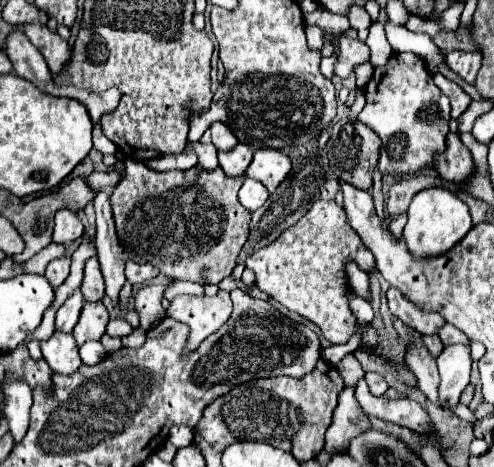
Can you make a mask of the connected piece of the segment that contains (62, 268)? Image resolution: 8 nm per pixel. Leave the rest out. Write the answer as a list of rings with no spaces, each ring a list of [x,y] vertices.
[[[67,257],[51,261],[45,269],[45,279],[49,281],[49,285],[53,289],[57,289],[67,279],[67,275],[69,275],[69,259]]]

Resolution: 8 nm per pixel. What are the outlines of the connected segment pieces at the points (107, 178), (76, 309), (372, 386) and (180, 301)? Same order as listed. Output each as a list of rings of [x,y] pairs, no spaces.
[[[111,169],[109,173],[99,173],[99,171],[93,171],[89,177],[87,177],[87,183],[89,183],[89,187],[91,189],[99,189],[99,187],[103,187],[103,189],[109,189],[109,187],[115,187],[117,185],[117,181],[119,181],[119,173],[115,171],[115,169]]]
[[[75,289],[73,295],[59,307],[55,327],[63,329],[63,331],[73,331],[81,309],[83,309],[83,293],[81,293],[81,289]]]
[[[367,373],[365,379],[367,379],[367,385],[369,385],[369,391],[375,397],[381,397],[387,391],[387,383],[385,383],[385,379],[379,373]]]
[[[219,291],[215,297],[191,297],[179,295],[171,301],[167,317],[189,325],[189,339],[183,355],[193,353],[201,341],[215,333],[231,315],[231,297],[227,291]]]

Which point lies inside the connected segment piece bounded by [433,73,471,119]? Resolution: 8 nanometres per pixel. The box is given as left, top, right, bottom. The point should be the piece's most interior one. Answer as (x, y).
(460, 100)

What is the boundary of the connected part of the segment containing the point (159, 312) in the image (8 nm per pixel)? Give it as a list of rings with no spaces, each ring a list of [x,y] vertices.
[[[145,285],[137,291],[133,297],[133,309],[139,315],[139,327],[141,329],[151,329],[157,321],[165,317],[165,311],[161,307],[161,295],[167,289],[167,285]]]

